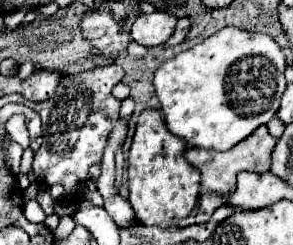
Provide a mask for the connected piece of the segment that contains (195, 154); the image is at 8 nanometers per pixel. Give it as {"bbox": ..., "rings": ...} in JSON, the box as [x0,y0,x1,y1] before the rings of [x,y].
{"bbox":[185,125,275,217],"rings":[[[265,125],[255,129],[255,133],[245,137],[239,145],[231,147],[229,151],[205,151],[205,149],[197,149],[197,147],[189,147],[185,151],[185,159],[201,173],[199,213],[205,217],[211,217],[213,211],[223,205],[223,197],[235,189],[235,177],[239,171],[257,171],[257,173],[267,171],[273,147],[275,147],[275,137],[267,131]]]}

